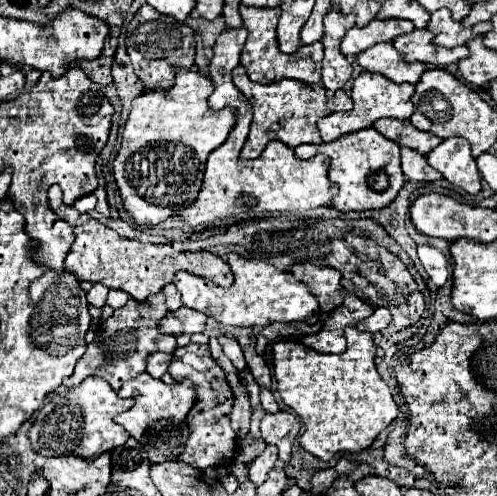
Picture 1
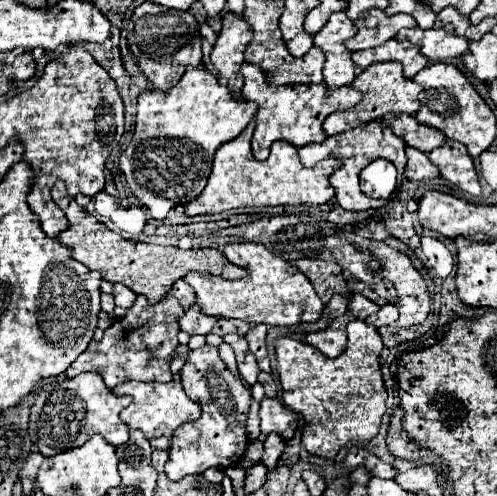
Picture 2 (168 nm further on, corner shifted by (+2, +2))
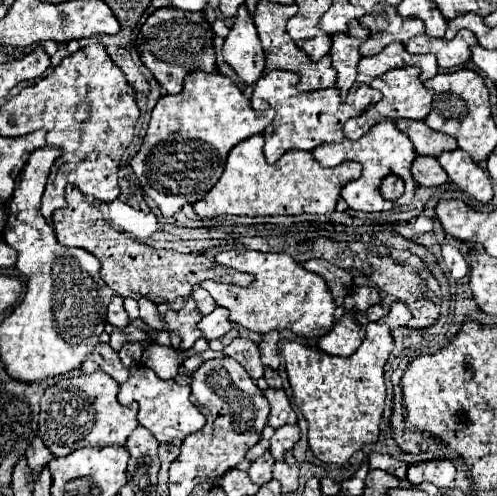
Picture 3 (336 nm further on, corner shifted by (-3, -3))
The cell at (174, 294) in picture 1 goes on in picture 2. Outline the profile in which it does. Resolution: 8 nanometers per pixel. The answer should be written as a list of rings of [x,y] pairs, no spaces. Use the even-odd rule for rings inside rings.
[[[177,280],[177,282],[173,284],[171,294],[179,300],[179,304],[181,304],[185,310],[191,308],[191,304],[195,304],[195,292],[193,292],[193,288],[191,288],[189,284],[185,284],[183,280]]]

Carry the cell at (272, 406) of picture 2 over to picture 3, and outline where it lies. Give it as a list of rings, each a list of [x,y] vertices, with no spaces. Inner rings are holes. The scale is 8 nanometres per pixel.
[[[266,389],[264,391],[264,397],[268,399],[272,411],[270,411],[270,419],[268,419],[268,425],[278,429],[282,425],[296,425],[296,413],[284,393],[284,389]]]

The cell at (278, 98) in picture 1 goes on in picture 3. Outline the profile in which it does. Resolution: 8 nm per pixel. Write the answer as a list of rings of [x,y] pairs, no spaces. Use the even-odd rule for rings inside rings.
[[[270,71],[266,75],[262,75],[256,85],[254,85],[254,93],[252,93],[252,107],[254,109],[274,109],[276,117],[274,121],[268,125],[268,129],[264,131],[266,137],[266,145],[264,145],[264,155],[268,163],[276,163],[284,151],[290,149],[304,149],[304,151],[312,151],[314,147],[322,145],[322,143],[340,143],[344,141],[344,123],[360,113],[364,113],[364,109],[368,109],[370,105],[378,103],[382,93],[372,89],[368,83],[356,83],[346,101],[340,99],[340,93],[336,87],[330,89],[322,89],[322,91],[298,91],[298,75],[292,71]]]

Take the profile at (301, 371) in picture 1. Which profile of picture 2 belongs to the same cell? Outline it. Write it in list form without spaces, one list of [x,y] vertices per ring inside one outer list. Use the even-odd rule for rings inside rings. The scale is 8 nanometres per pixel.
[[[351,320],[347,332],[347,348],[337,358],[327,358],[317,348],[287,336],[275,340],[283,404],[303,416],[305,426],[301,440],[307,452],[323,458],[333,458],[339,448],[351,440],[369,442],[379,432],[381,418],[387,412],[387,390],[379,370],[379,352],[383,348],[381,336],[375,326],[369,326],[363,320]]]

